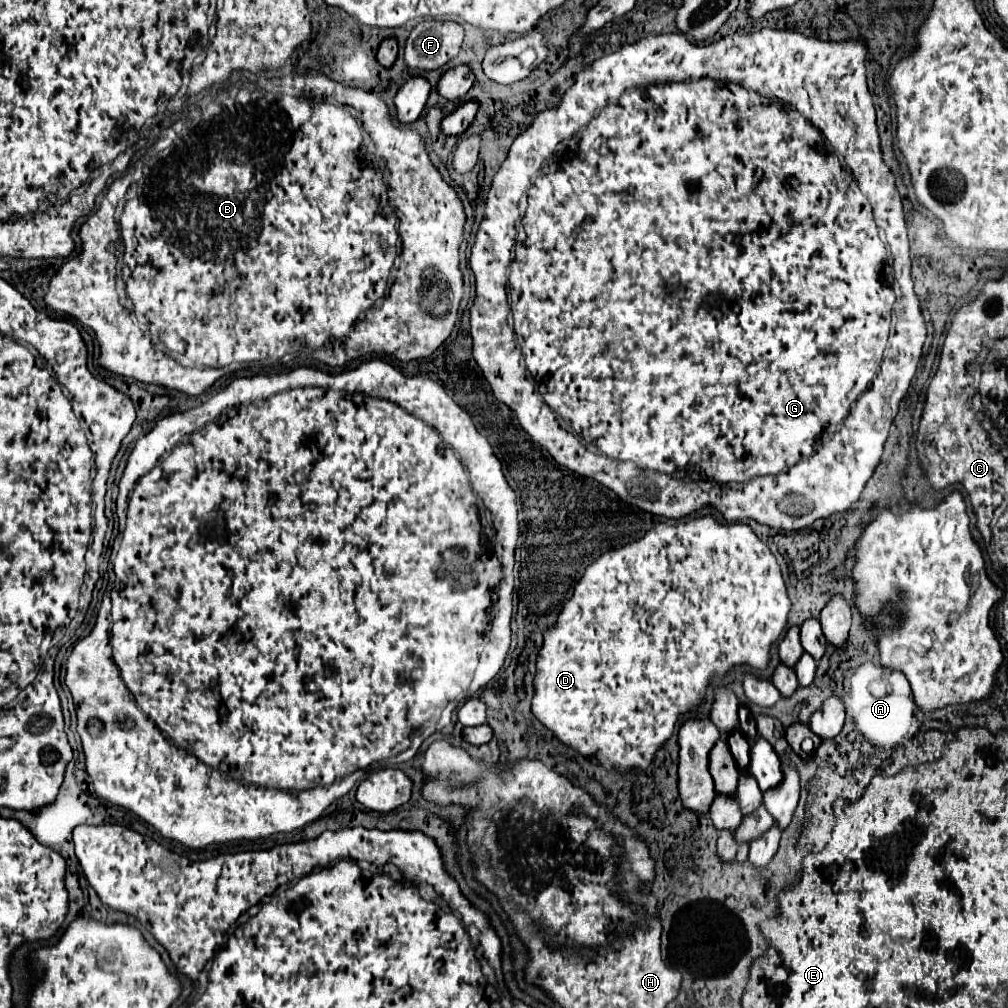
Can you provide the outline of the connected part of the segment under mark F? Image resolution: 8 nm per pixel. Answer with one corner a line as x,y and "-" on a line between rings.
420,21
406,41
404,61
410,69
438,69
458,57
462,39
464,29
458,23

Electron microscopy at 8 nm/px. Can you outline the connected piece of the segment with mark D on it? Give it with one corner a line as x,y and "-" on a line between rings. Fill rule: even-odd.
712,515
694,517
678,523
656,523
646,535
634,543
628,543
620,549
600,555
592,565
586,567
582,579
574,587
572,599
568,599
558,615
554,627
544,631
544,643
538,651
536,659
536,675
534,675
534,699
532,699
532,715
550,729
556,739
578,751
586,759
596,759
604,769
616,769
618,773
628,771
646,771
654,761
656,753
664,747
664,743
674,733
674,725
686,713
696,713
702,709
706,701
706,691
712,683
714,675
726,675
736,665
752,665
756,673
762,673
770,663
770,647
782,635
790,613
790,599
786,593
786,585
772,555
770,547
756,537
756,533
744,523
718,523
-
718,605
718,609
710,609

